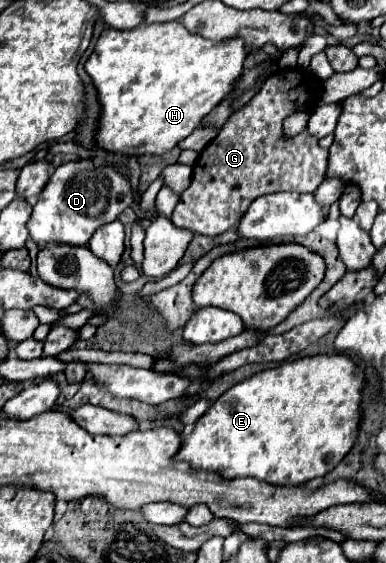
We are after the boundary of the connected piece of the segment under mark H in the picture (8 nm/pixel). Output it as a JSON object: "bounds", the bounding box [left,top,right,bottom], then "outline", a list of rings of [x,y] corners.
{"bounds":[85,20,243,156],"outline":[[[177,20],[163,24],[147,24],[145,28],[115,30],[107,28],[101,32],[93,54],[85,62],[85,70],[93,80],[97,90],[97,100],[101,106],[101,116],[95,130],[95,146],[105,148],[119,156],[163,156],[175,148],[183,138],[187,138],[199,124],[201,118],[219,100],[231,92],[235,80],[243,70],[243,42],[229,40],[227,44],[211,44],[201,36],[187,32]]]}

